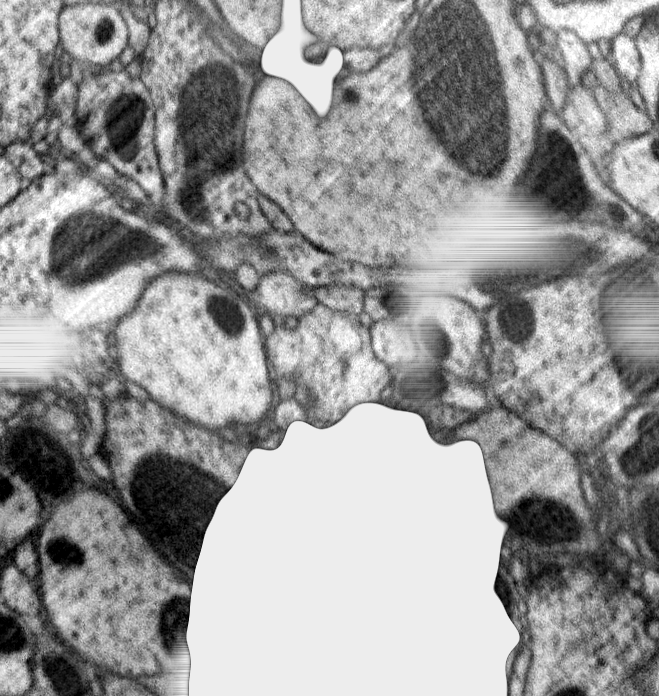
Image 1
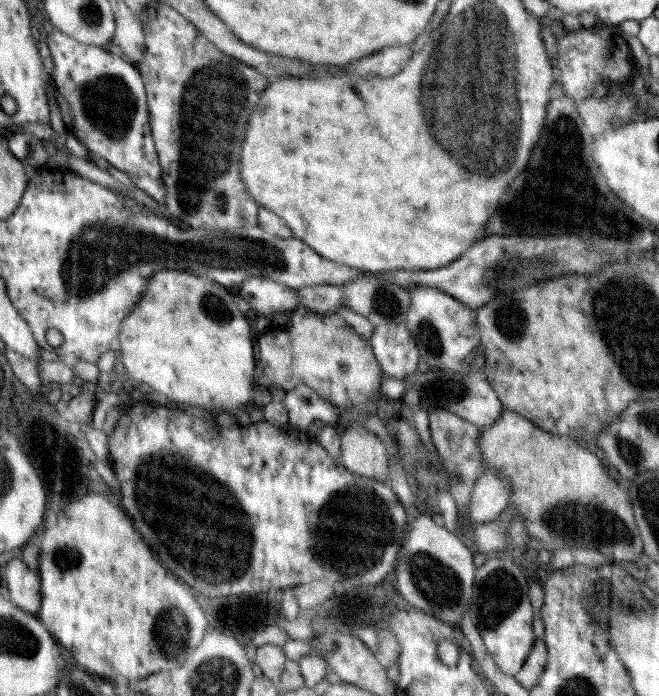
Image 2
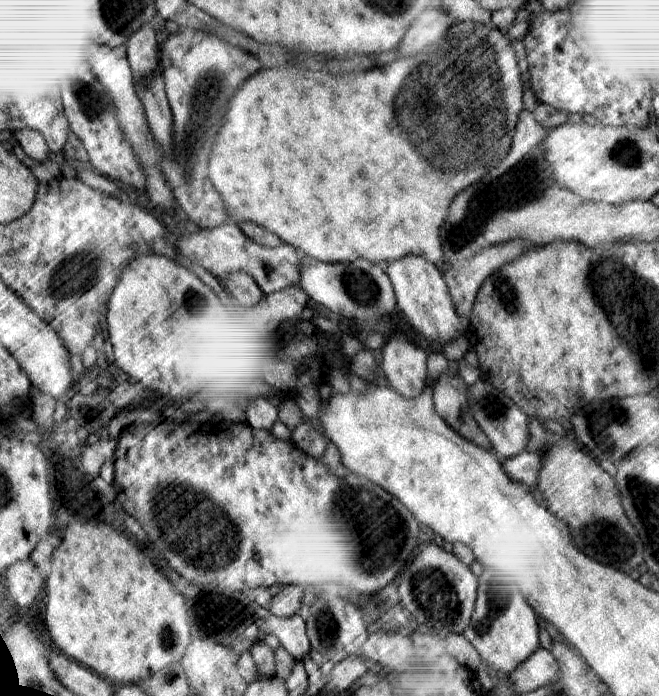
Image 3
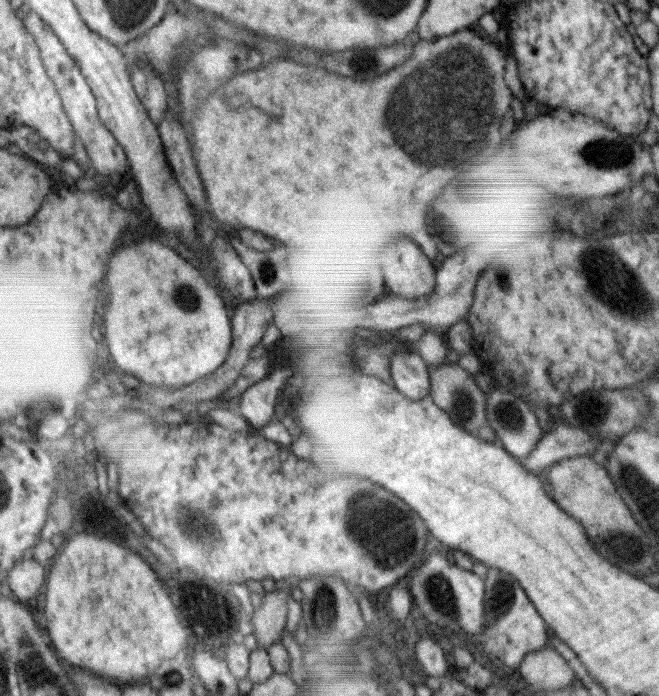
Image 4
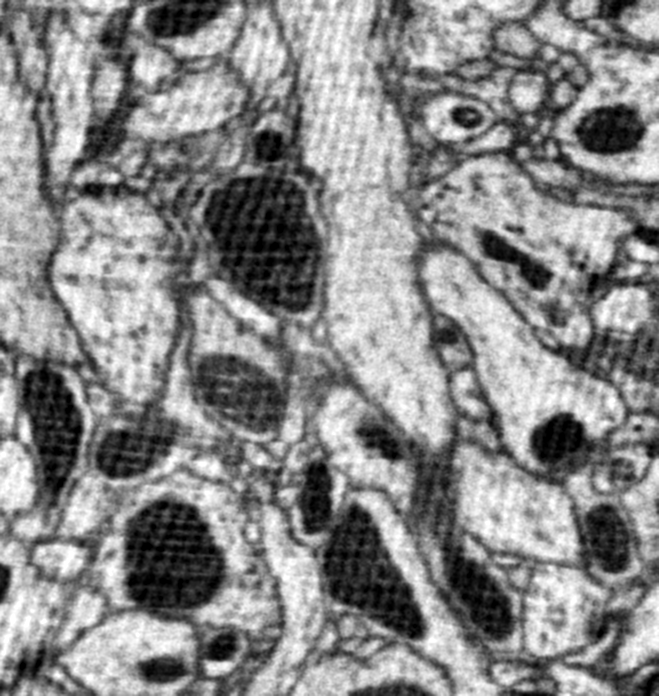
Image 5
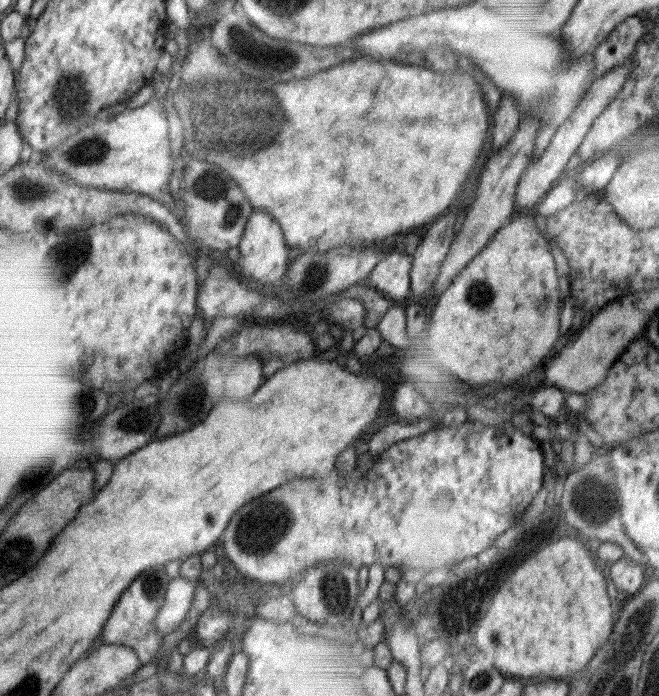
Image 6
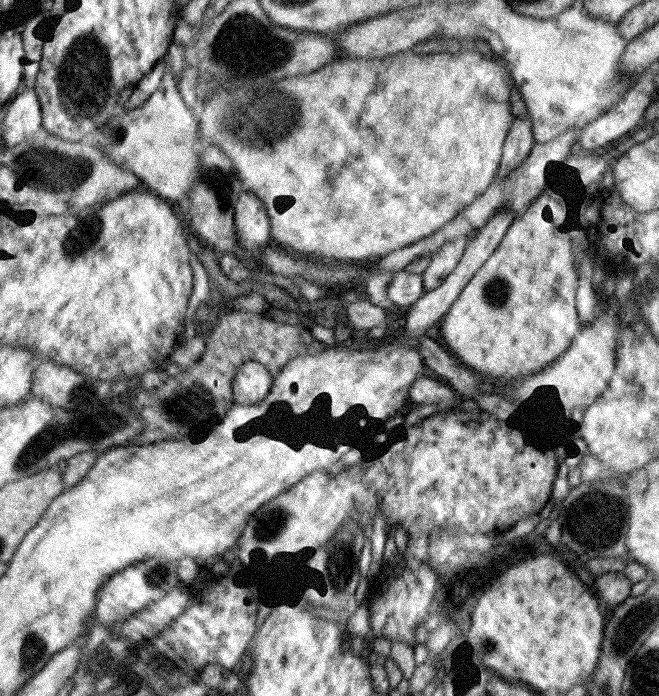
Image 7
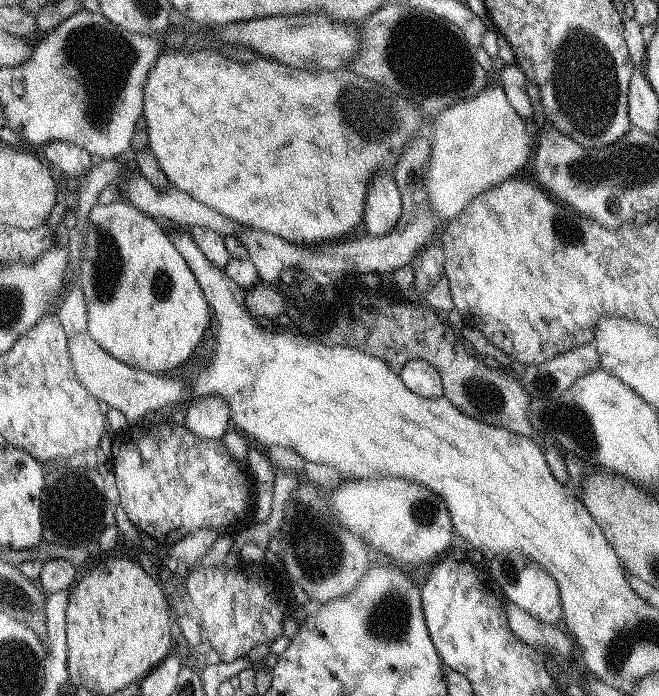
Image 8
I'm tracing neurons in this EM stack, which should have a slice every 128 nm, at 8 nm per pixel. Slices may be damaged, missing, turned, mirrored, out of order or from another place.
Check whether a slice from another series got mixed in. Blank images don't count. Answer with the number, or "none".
5

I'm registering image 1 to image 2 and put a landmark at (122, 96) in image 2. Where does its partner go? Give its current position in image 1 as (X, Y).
(128, 108)

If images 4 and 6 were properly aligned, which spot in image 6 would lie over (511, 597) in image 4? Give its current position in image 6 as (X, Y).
(147, 597)

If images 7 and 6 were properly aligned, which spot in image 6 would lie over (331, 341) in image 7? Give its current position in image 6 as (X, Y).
(333, 339)

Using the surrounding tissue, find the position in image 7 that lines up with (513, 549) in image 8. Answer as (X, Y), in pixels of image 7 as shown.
(153, 547)

